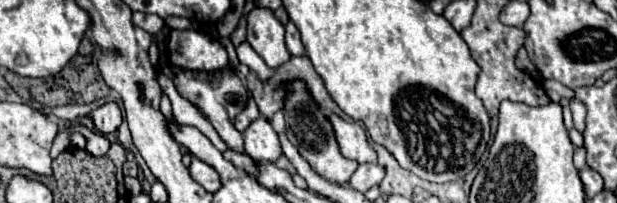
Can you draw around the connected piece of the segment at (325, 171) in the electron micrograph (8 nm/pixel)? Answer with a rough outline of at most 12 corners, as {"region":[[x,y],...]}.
{"region":[[304,82],[288,86],[286,134],[312,170],[348,184],[358,162],[340,154],[332,124]]}

